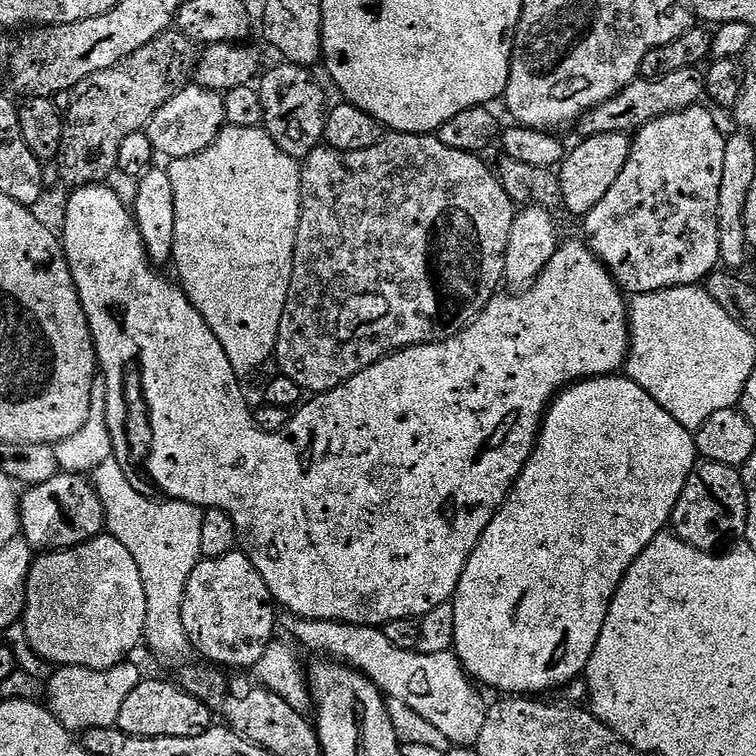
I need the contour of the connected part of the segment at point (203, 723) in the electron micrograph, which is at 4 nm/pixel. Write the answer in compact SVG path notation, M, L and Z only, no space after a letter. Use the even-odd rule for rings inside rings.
M141 679L137 688L122 703L115 727L121 728L126 734L142 738L194 738L213 727L213 709L199 696L185 690L179 683L176 684L167 684L164 680Z

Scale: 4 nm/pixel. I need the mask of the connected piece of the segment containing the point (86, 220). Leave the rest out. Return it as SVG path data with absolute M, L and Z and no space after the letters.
M103 183L86 184L73 191L76 193L69 198L64 208L62 243L74 286L80 295L80 305L90 326L102 384L104 380L102 395L105 400L106 423L113 438L113 457L128 476L130 486L144 493L144 476L140 476L140 412L144 412L144 404L140 404L140 360L144 360L144 396L148 396L148 408L152 408L152 448L148 448L148 452L152 452L152 460L148 460L148 468L152 468L156 484L160 484L160 488L168 488L169 500L197 504L202 510L226 510L236 527L239 547L248 555L258 574L262 574L262 582L266 582L273 601L283 611L307 620L341 620L344 624L384 626L387 620L408 620L411 616L421 618L436 606L451 601L456 595L462 570L479 542L480 535L496 511L503 506L512 485L520 477L520 471L532 457L532 449L536 446L548 405L569 384L593 376L611 376L625 367L632 343L628 322L629 301L616 285L616 279L608 267L588 249L583 239L577 238L565 244L563 241L557 247L538 279L525 287L521 296L493 296L491 302L476 315L476 319L455 336L447 340L434 340L430 344L413 344L409 348L401 348L399 352L393 352L391 356L385 356L383 360L354 374L354 378L337 388L313 395L307 402L301 403L289 415L288 425L282 430L263 432L252 421L253 409L248 408L248 400L240 389L241 377L230 366L230 358L226 358L222 342L214 338L214 330L210 330L210 326L206 326L206 318L194 310L190 298L186 298L179 283L171 279L168 281L156 273L159 271L148 259L148 251L144 249L142 234L131 207L114 189L104 187L108 186Z

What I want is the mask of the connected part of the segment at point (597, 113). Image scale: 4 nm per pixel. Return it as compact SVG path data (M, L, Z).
M696 68L674 70L674 74L659 76L656 80L637 78L631 84L625 85L620 92L613 94L608 100L596 104L584 113L578 121L581 132L579 135L587 138L598 134L614 134L615 132L632 134L659 116L699 105L704 95L704 78Z

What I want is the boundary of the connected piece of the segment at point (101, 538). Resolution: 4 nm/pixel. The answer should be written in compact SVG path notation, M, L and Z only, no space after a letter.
M101 534L95 536L93 540L87 540L86 543L79 544L76 548L48 550L37 555L33 559L32 569L28 575L28 593L24 604L22 623L29 646L49 665L86 667L90 670L104 671L123 661L128 656L127 652L134 651L138 646L141 647L144 639L144 627L146 626L146 590L142 590L142 574L138 574L138 565L134 562L130 550L126 550L126 546L122 546L122 542L118 542L113 536Z

